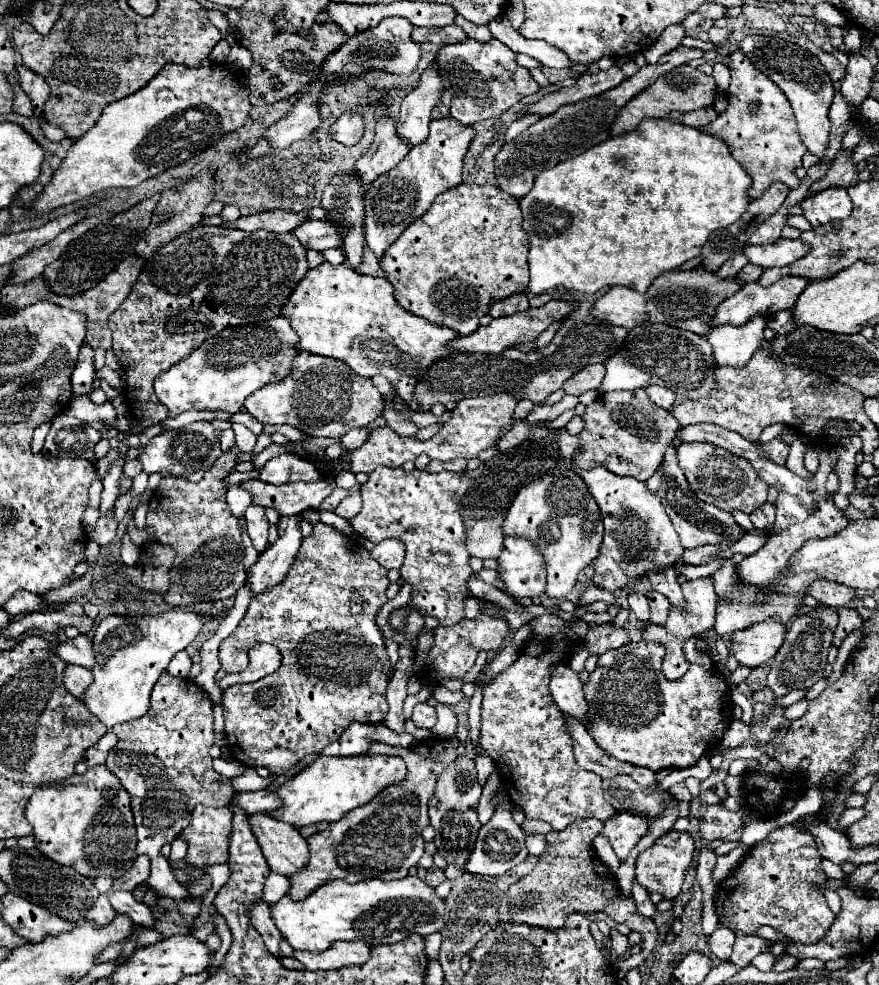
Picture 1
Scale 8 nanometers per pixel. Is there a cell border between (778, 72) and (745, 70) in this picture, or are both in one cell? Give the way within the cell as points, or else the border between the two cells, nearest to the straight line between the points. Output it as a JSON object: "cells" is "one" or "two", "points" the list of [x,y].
{"cells":"two","points":[[740,50],[746,55],[746,58],[753,62],[753,65],[759,71],[762,71],[773,83],[776,83],[783,90],[793,109]]}

